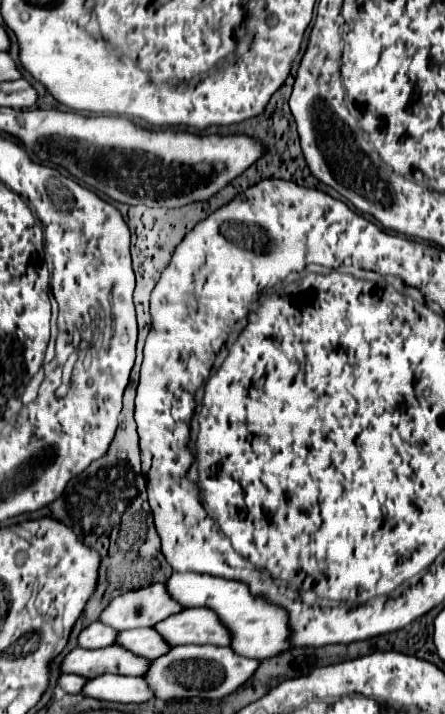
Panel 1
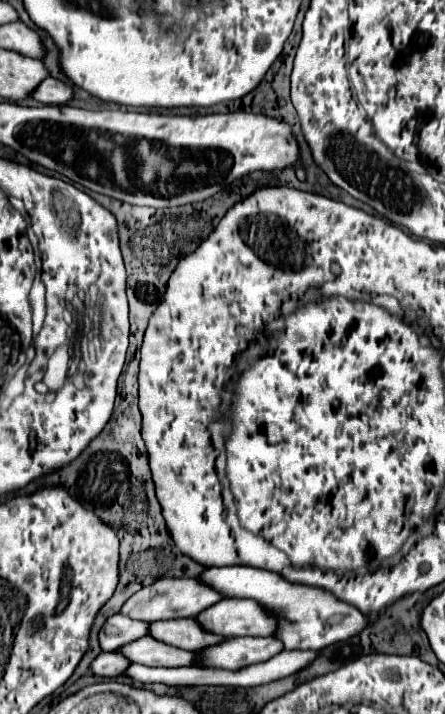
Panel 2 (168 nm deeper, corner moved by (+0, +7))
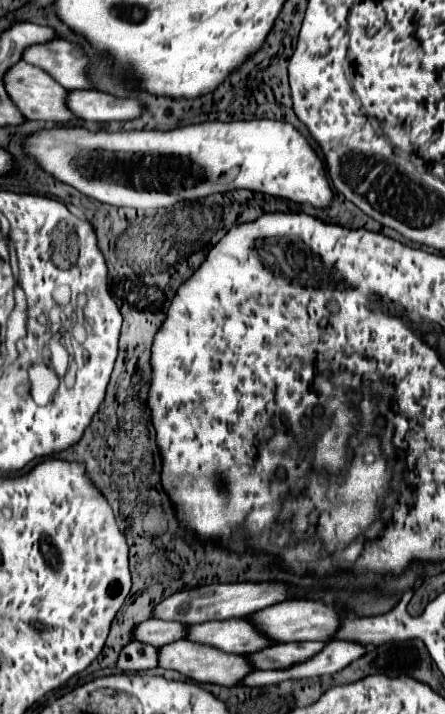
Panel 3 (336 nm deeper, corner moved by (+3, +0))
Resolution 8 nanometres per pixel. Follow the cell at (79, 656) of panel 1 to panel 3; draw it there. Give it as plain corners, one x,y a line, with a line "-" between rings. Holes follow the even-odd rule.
188,639
160,647
160,667
180,671
182,675
186,675
188,679
198,681
198,683
218,683
224,687
238,685
246,675
250,675
254,671
252,663
248,663
246,655
232,655
232,653
220,651
216,647
192,643

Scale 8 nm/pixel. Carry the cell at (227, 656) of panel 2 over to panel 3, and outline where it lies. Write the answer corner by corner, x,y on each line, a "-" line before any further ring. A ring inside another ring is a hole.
304,641
304,643
280,643
276,647
268,647
256,655
248,655
254,667
258,669
286,669
294,667
298,663
304,663
312,659
316,653
320,653
326,647
326,643
316,641

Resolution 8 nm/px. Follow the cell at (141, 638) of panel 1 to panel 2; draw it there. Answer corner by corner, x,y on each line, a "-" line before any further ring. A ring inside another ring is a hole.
193,618
153,622
149,636
155,636
155,640
163,640
165,644
175,644
175,648
187,650
199,650
223,640
221,636
205,632

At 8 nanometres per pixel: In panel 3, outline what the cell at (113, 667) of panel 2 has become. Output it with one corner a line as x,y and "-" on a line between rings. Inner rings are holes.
132,641
126,645
118,657
118,669
120,671
148,671
158,665
158,647
152,647
150,643

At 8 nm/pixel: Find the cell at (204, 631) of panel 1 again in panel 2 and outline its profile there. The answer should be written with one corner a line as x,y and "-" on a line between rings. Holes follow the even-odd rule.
221,600
215,608
199,612
195,620
203,620
203,628
219,632
219,636
271,636
277,620
253,600

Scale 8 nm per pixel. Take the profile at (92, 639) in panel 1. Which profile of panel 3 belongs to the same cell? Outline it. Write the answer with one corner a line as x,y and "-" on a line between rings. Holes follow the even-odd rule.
148,619
140,623
134,631
136,641
152,643
156,647
164,647
164,643
174,643
176,639
184,639
188,633
186,623
176,621
162,621
162,619

